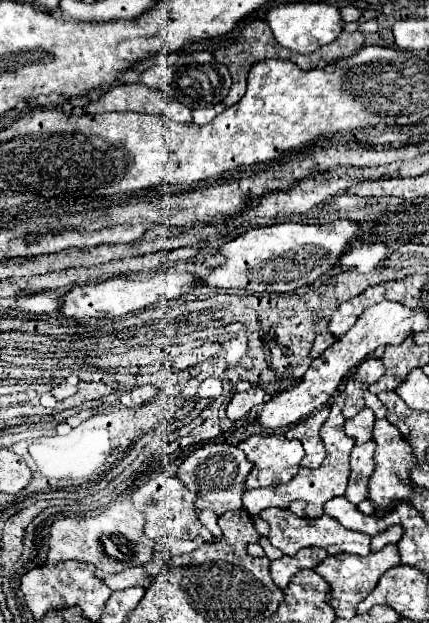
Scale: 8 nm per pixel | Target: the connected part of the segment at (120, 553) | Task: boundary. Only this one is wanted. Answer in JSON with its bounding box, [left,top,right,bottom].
[47,498,153,578]

